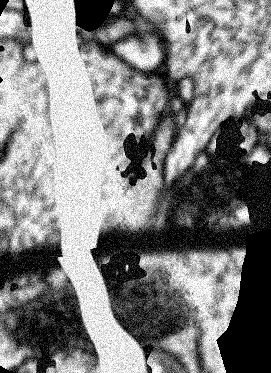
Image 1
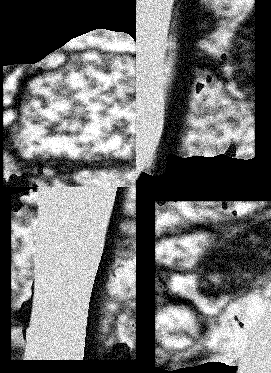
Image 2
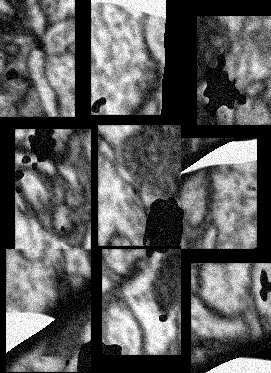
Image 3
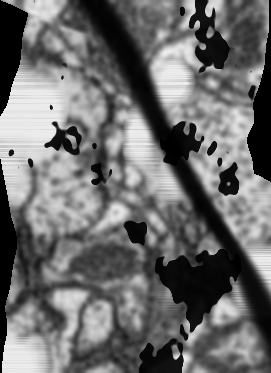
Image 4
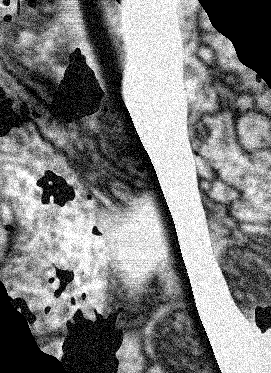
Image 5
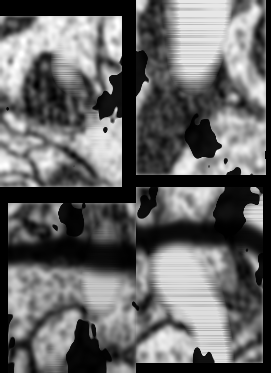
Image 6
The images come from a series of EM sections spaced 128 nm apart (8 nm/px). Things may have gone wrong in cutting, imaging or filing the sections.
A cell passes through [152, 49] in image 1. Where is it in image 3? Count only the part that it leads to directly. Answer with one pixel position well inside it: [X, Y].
[35, 190]

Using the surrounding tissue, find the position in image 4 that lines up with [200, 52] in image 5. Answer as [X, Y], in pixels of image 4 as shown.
[32, 266]

